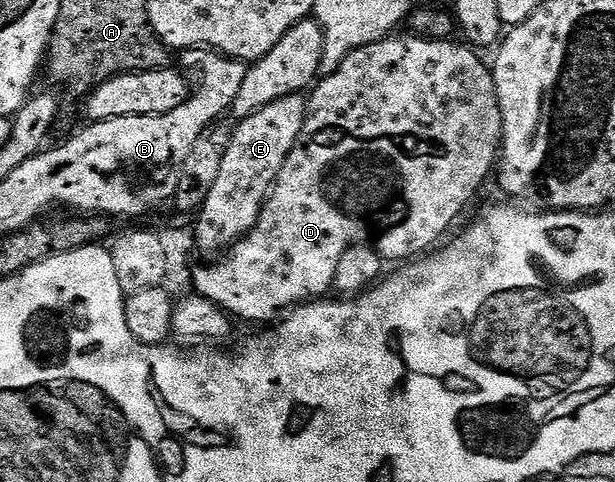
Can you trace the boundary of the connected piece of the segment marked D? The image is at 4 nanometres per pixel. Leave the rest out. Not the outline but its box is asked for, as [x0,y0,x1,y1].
[194,34,503,324]

